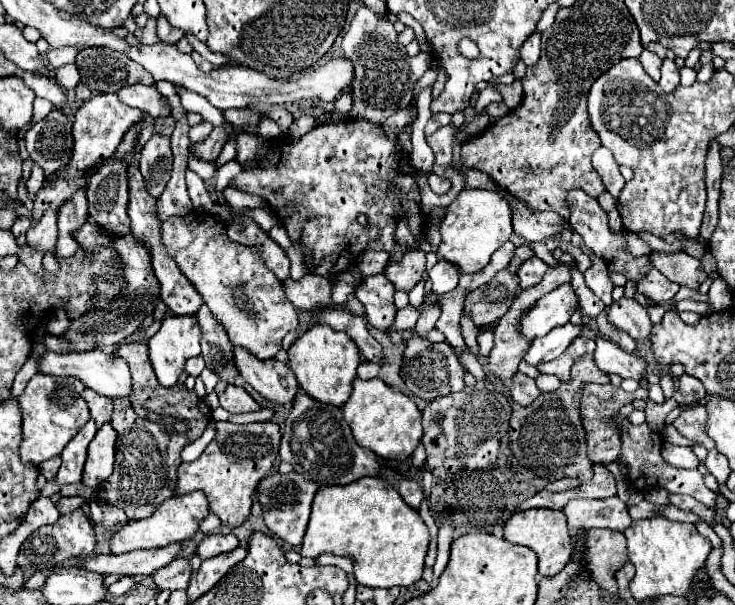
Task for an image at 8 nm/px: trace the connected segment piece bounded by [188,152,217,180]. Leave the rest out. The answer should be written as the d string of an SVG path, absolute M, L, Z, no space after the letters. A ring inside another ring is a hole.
M189 152L188 167L197 173L203 180L211 178L217 171L214 163L199 160L199 158L195 158L191 152Z

